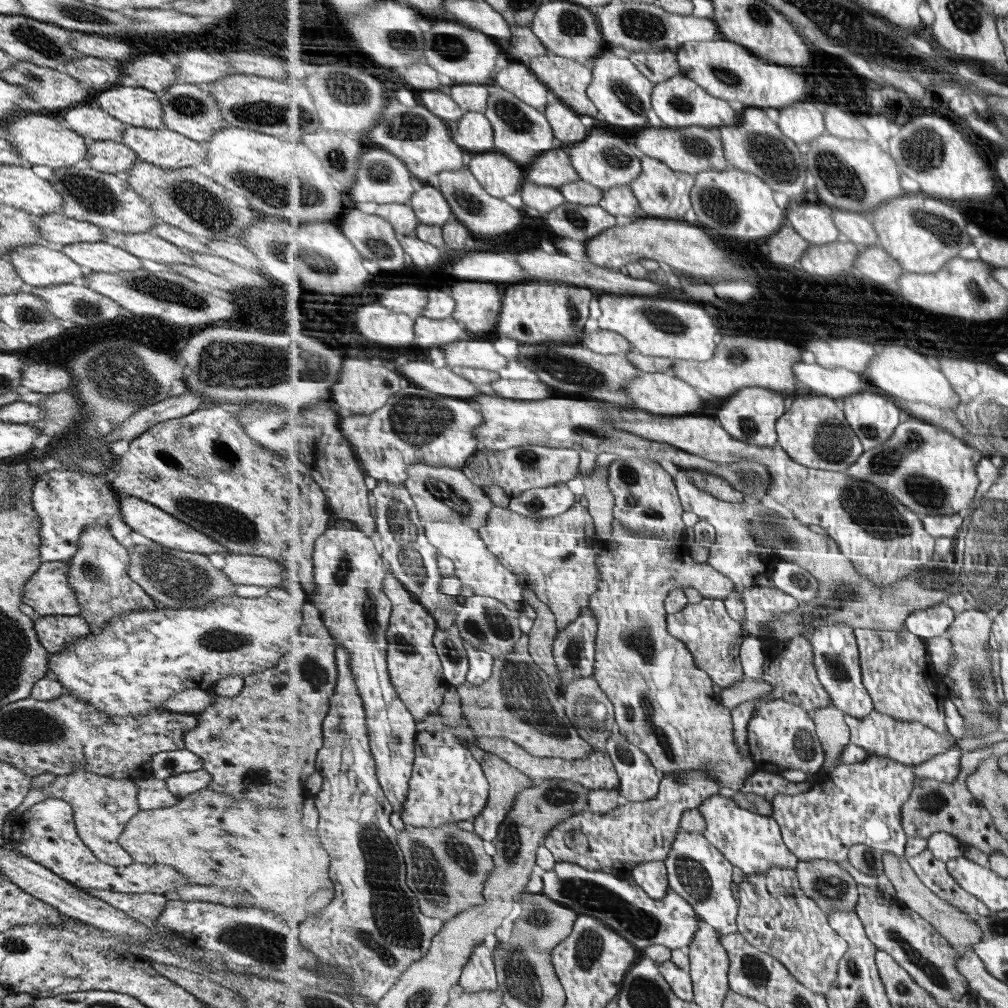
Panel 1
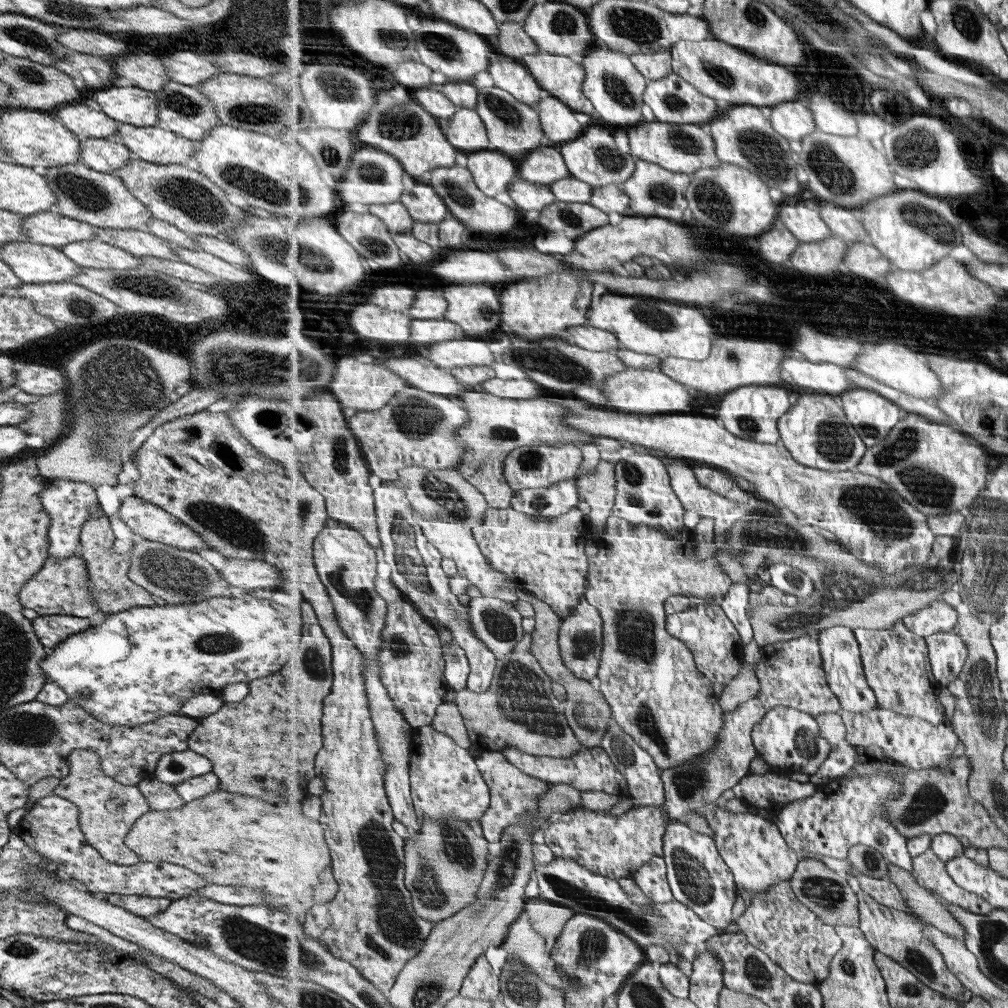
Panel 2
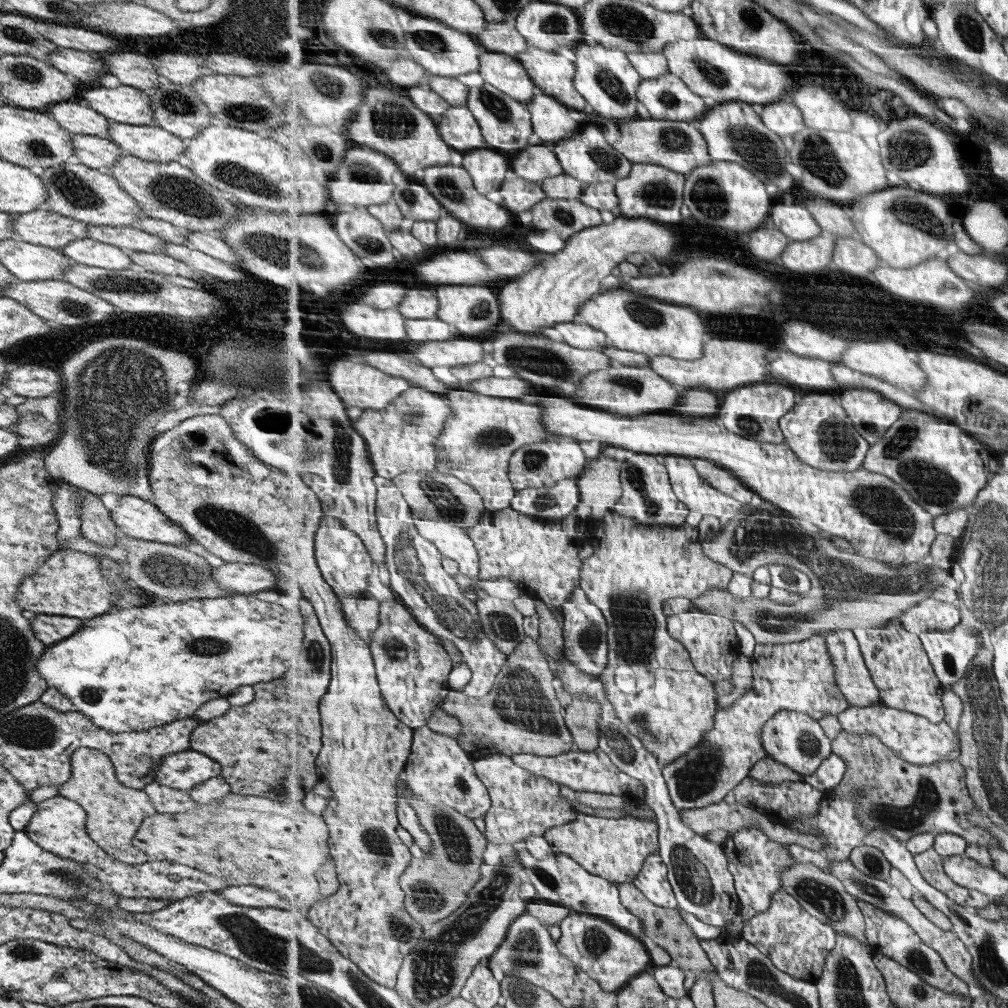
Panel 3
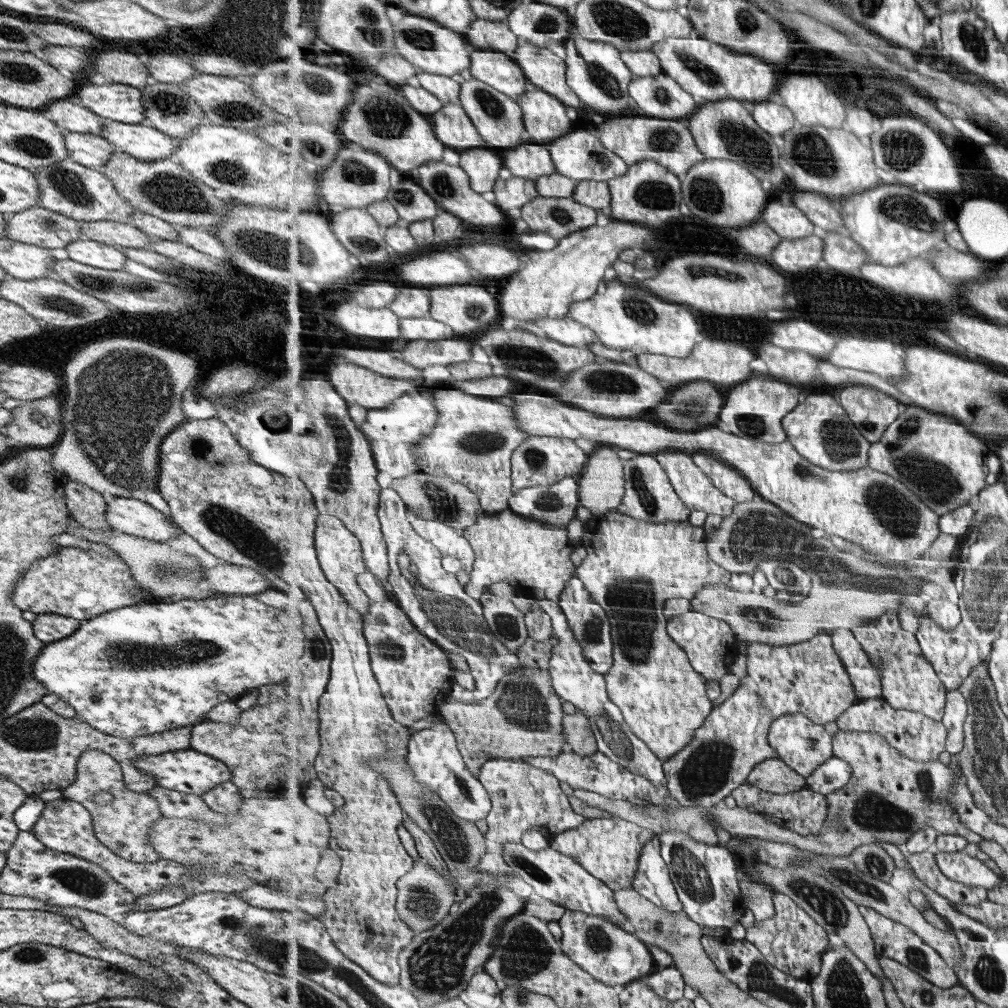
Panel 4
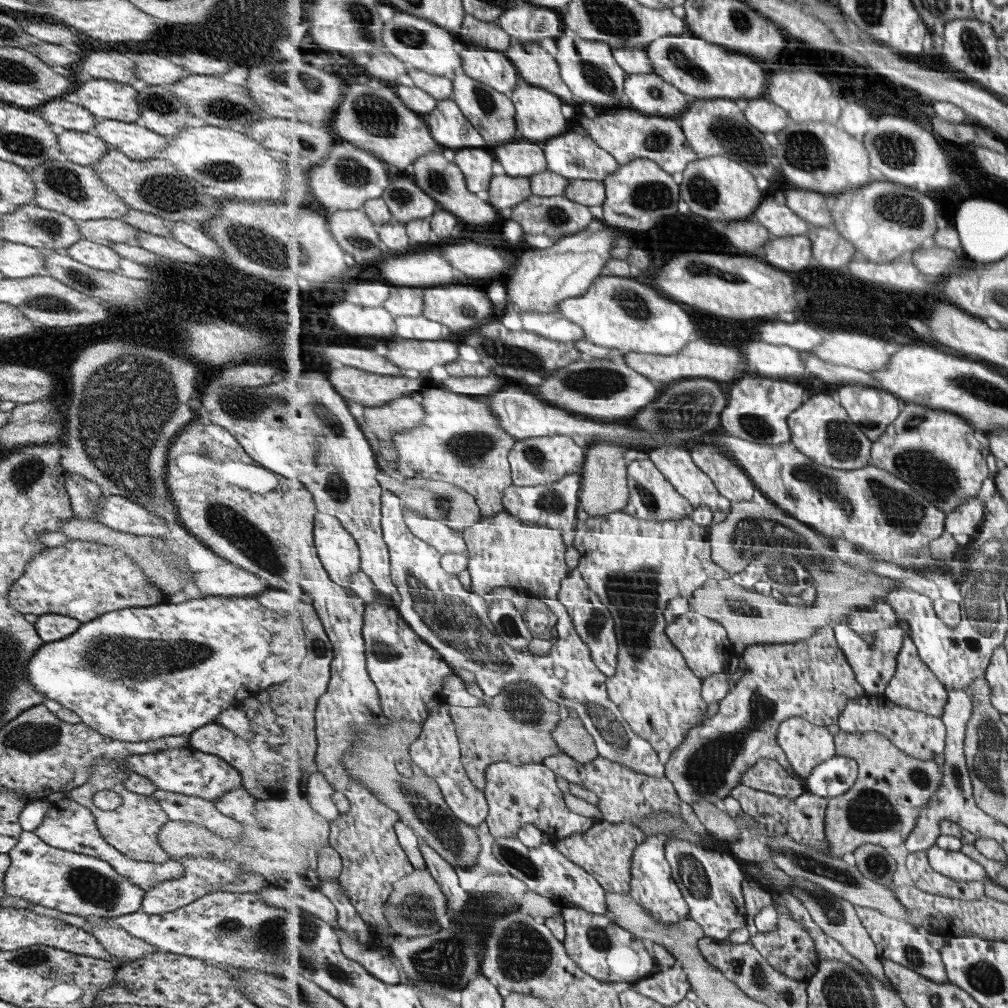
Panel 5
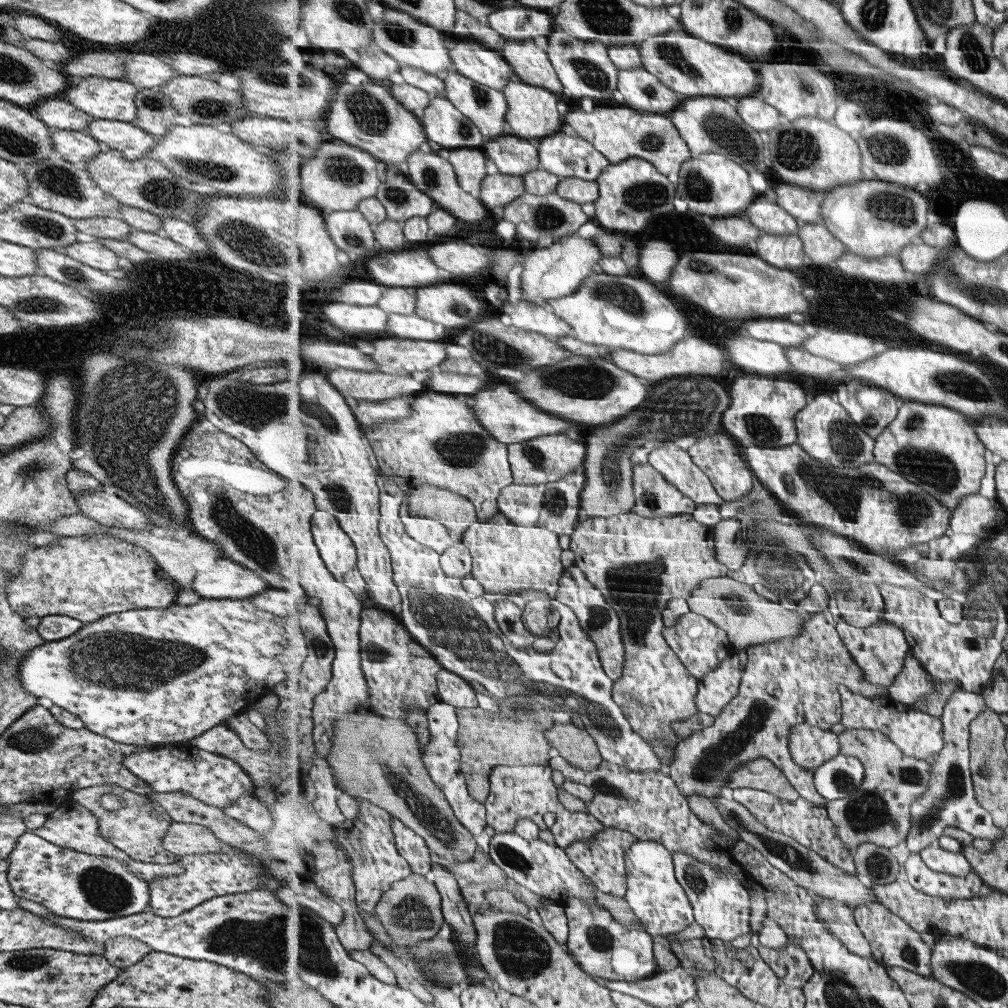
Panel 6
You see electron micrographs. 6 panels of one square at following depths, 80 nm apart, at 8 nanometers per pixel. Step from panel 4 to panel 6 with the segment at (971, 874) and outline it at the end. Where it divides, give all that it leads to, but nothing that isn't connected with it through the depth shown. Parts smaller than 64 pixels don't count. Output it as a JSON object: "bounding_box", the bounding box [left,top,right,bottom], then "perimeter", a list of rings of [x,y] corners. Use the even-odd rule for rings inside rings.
{"bounding_box":[921,846,974,876],"perimeter":[[[937,846],[925,848],[921,858],[926,866],[938,873],[953,876],[969,876],[974,872],[974,866],[963,856],[962,852],[947,852]]]}

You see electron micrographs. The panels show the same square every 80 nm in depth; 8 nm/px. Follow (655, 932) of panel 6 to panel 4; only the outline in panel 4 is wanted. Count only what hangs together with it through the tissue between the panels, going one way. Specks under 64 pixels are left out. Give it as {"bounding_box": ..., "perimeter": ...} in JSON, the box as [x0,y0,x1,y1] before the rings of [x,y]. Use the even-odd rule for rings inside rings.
{"bounding_box":[633,835,684,912],"perimeter":[[[658,835],[653,841],[649,841],[640,856],[640,870],[637,871],[633,888],[659,908],[671,912],[684,910],[677,885],[673,884],[669,865],[662,856]]]}

